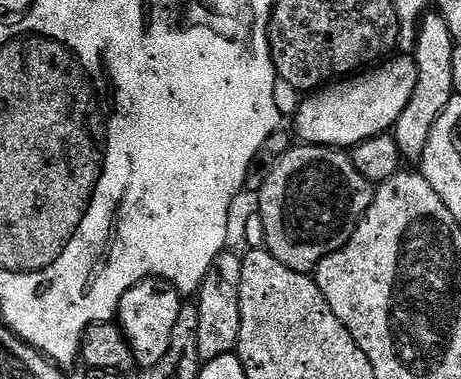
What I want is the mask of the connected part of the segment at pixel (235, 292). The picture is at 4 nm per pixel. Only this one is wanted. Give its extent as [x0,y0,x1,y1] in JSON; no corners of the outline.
[194,253,242,363]

